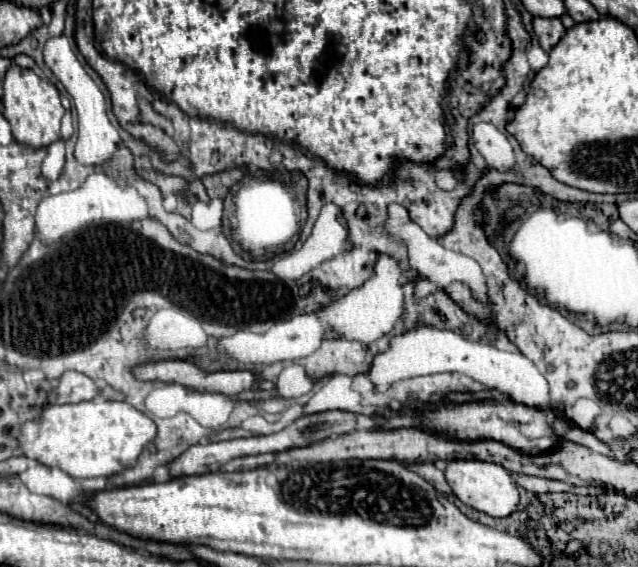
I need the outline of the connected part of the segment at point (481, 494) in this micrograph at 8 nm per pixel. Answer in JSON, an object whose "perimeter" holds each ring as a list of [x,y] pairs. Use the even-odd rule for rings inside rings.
{"perimeter":[[[449,460],[445,464],[445,480],[451,486],[453,494],[467,506],[485,512],[495,518],[503,518],[515,512],[519,504],[519,492],[515,482],[511,480],[509,472],[493,462],[481,462],[481,460]]]}

